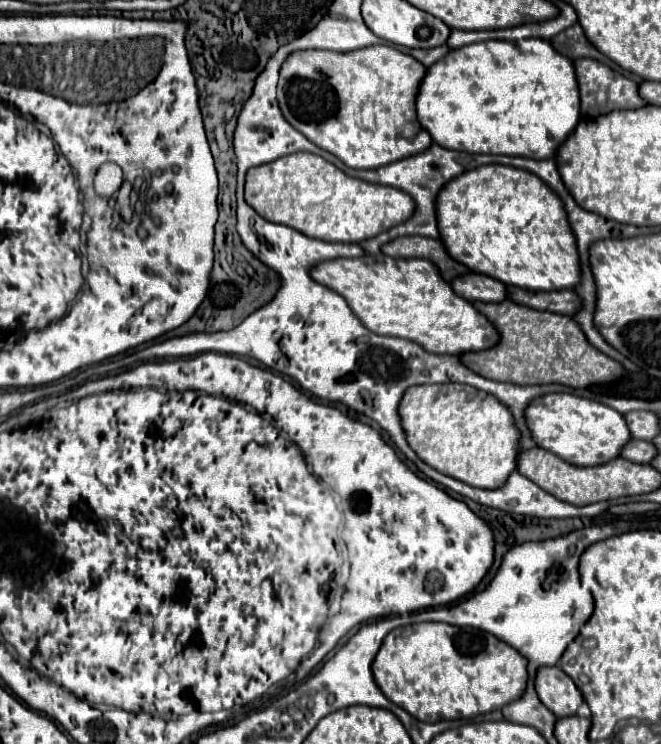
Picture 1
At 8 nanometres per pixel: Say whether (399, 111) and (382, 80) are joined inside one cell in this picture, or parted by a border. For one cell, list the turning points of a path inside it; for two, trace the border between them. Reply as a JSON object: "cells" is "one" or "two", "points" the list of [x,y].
{"cells":"one","points":[[384,98]]}

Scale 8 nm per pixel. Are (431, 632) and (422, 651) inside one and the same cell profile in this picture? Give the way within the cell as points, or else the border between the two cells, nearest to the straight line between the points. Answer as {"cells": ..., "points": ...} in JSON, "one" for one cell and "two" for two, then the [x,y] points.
{"cells":"one","points":[[422,642]]}

